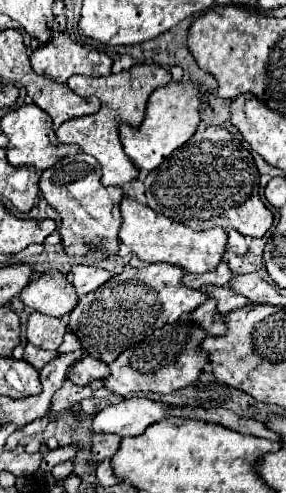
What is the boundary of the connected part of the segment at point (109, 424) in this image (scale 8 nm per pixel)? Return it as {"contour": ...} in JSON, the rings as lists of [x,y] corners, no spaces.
{"contour":[[[129,398],[123,400],[115,406],[107,406],[101,410],[91,424],[91,434],[117,434],[121,438],[125,436],[139,436],[145,432],[147,426],[153,422],[159,422],[165,416],[167,404],[159,404],[153,400],[143,400],[143,398]]]}

